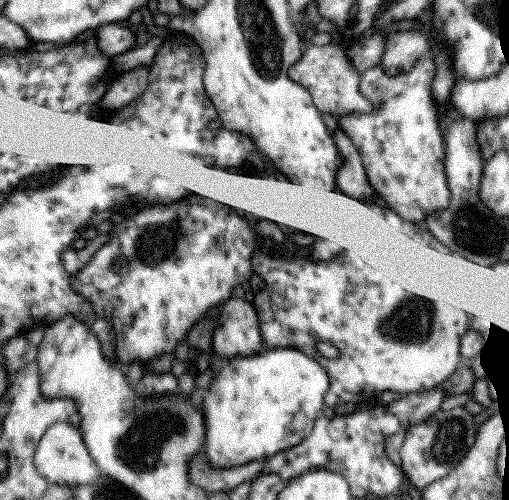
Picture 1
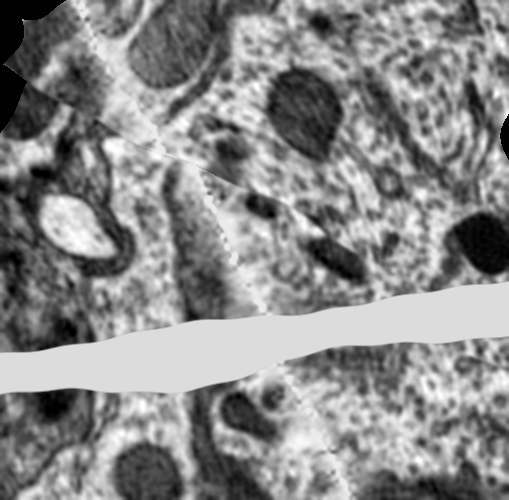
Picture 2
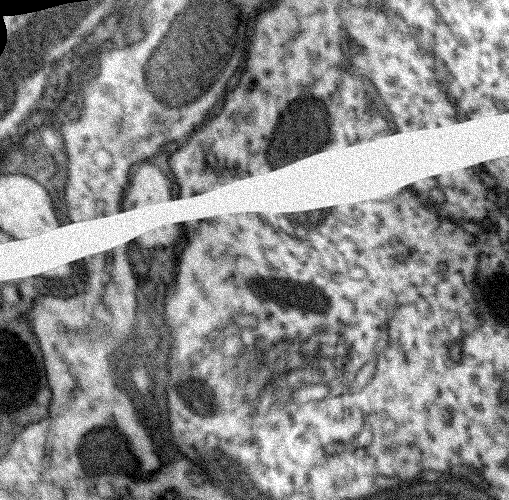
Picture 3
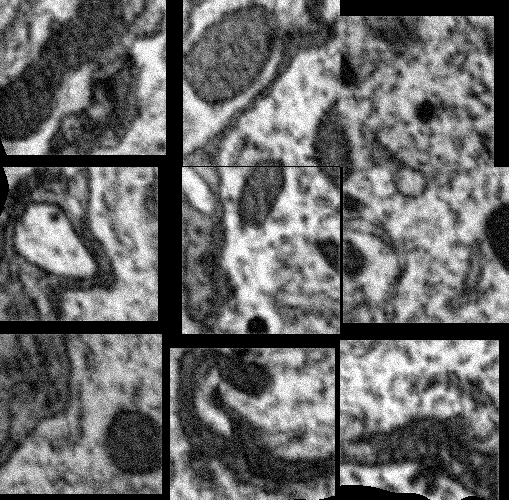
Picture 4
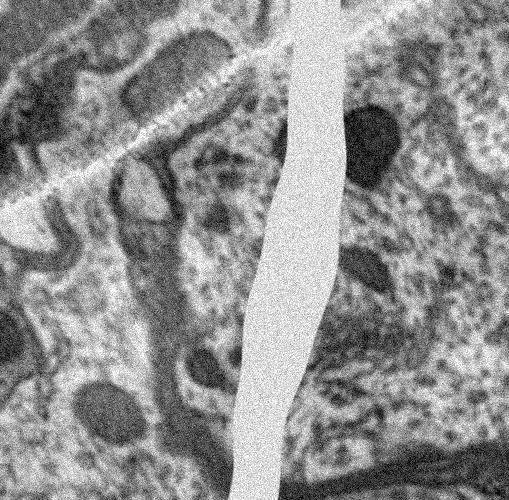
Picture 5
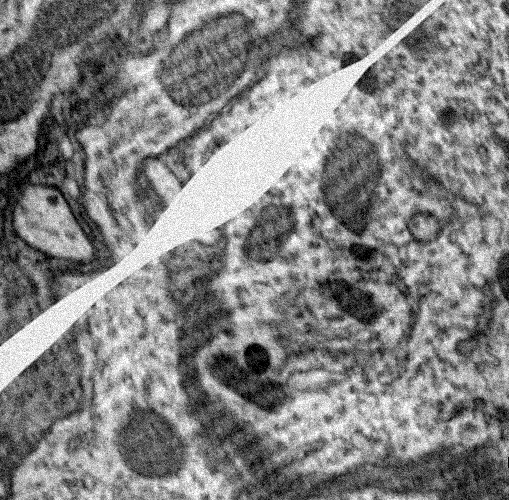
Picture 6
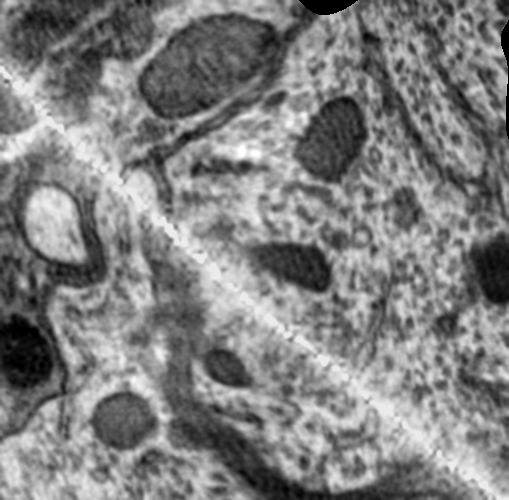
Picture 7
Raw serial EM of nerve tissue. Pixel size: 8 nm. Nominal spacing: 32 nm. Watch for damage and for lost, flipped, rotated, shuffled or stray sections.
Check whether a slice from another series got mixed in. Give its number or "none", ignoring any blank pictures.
1

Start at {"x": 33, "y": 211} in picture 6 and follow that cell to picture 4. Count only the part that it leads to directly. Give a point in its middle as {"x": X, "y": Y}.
{"x": 45, "y": 238}

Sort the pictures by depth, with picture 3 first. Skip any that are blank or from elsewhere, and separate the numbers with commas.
3, 7, 5, 2, 6, 4

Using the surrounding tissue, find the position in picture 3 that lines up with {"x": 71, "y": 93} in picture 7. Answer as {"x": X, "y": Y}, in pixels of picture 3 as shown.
{"x": 70, "y": 96}

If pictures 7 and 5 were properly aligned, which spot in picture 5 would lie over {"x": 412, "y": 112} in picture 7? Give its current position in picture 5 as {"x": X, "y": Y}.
{"x": 464, "y": 120}

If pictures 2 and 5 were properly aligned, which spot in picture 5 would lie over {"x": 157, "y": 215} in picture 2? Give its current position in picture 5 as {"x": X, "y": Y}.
{"x": 107, "y": 219}

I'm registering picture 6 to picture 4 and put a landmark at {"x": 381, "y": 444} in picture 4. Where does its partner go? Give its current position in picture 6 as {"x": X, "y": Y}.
{"x": 406, "y": 470}

